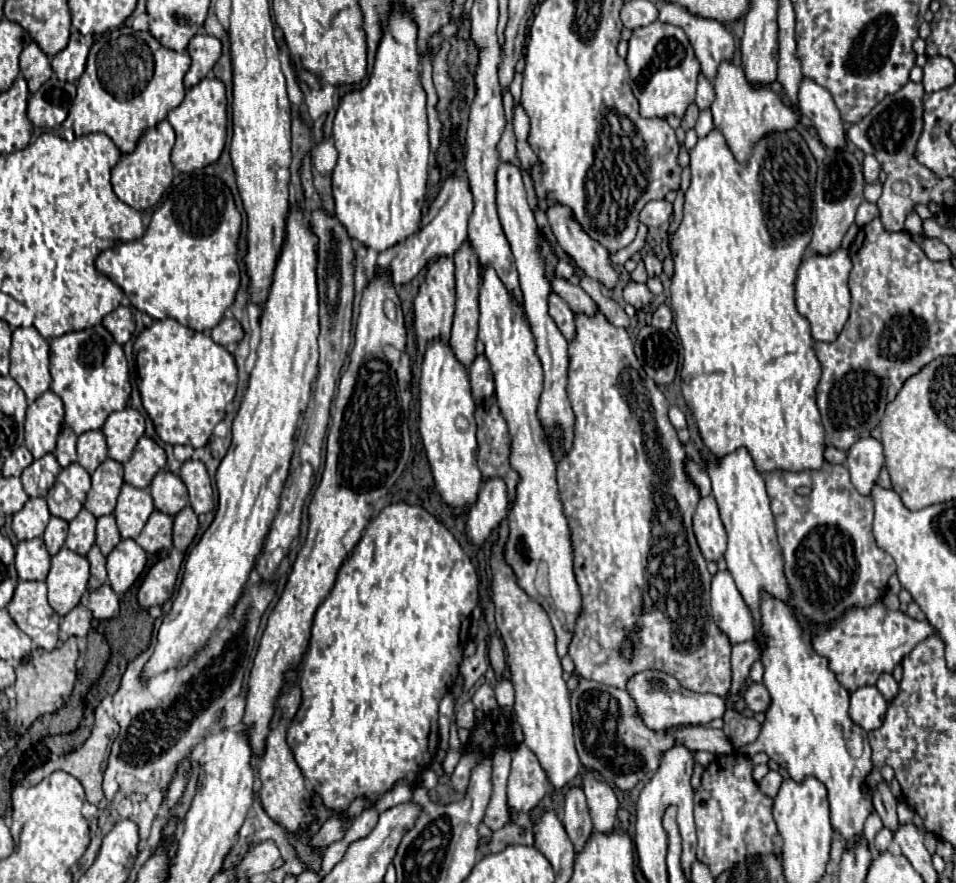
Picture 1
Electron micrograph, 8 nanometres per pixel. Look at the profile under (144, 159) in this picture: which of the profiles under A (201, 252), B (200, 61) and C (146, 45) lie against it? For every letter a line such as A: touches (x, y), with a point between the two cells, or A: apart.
A: touches (166, 191)
B: apart
C: touches (142, 135)

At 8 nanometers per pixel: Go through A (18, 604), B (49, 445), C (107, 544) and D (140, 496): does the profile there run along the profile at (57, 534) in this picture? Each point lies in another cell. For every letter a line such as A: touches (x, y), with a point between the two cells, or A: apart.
A: apart
B: apart
C: apart
D: apart

